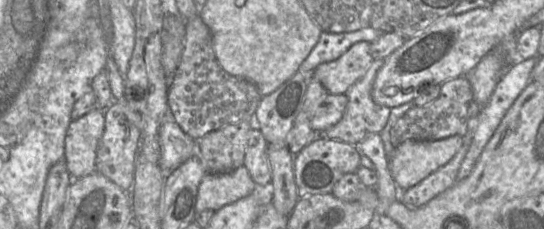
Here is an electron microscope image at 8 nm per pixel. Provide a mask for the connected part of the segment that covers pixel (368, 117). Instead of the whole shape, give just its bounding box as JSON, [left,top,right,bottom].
[317,59,391,145]

